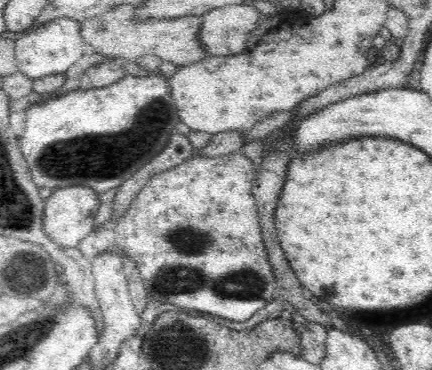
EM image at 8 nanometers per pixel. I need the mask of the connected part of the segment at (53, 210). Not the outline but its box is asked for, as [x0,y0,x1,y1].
[43,185,101,248]

